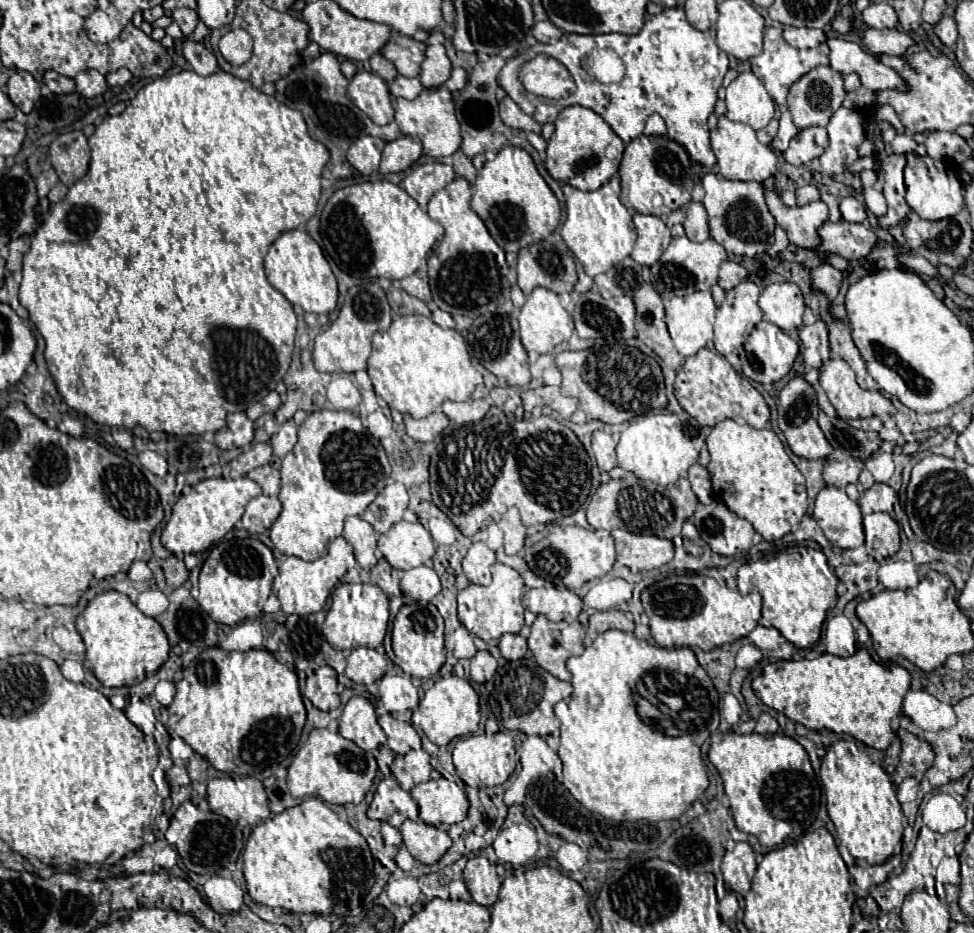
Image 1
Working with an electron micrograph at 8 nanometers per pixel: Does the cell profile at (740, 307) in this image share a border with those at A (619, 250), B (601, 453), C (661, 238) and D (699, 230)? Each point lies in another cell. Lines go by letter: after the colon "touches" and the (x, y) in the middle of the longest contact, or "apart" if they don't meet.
A: apart
B: apart
C: apart
D: apart

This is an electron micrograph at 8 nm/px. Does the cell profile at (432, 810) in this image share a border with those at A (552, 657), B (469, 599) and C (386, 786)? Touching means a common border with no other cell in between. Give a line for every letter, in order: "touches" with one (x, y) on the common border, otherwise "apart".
A: apart
B: apart
C: touches (418, 806)

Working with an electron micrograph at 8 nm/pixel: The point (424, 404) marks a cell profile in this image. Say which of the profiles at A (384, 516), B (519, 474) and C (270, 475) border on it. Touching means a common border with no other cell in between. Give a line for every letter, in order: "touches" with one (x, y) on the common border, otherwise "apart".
A: apart
B: apart
C: apart

